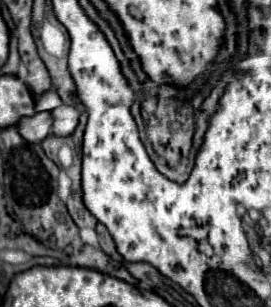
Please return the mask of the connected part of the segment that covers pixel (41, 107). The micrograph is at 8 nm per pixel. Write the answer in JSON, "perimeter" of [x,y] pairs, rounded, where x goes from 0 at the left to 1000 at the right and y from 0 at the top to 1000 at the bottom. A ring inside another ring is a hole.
{"perimeter":[[[199,290],[155,303],[140,322],[133,322],[133,362],[192,362],[199,349],[214,349],[229,329],[214,316],[214,303]]]}

